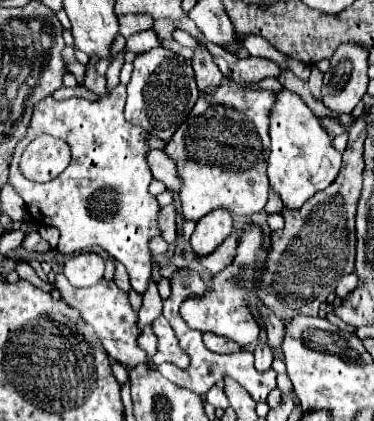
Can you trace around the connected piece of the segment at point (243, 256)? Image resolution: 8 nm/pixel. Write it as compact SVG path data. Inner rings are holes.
M244 223L244 227L238 231L238 247L236 247L234 261L226 269L222 269L220 273L216 273L212 277L210 289L204 295L188 297L182 303L180 315L190 329L198 329L202 333L212 331L222 337L230 337L232 341L236 341L242 347L246 347L258 339L260 323L252 315L248 299L256 291L256 273L258 273L256 261L264 253L262 243L264 243L262 227L256 223Z

